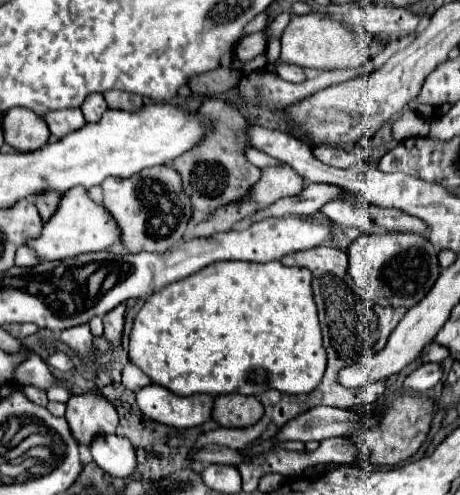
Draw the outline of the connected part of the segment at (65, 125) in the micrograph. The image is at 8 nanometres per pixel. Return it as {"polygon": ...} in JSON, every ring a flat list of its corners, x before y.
{"polygon":[[59,109,59,111,49,111,45,115,45,121,51,129,51,133,61,139,85,125,81,109]]}

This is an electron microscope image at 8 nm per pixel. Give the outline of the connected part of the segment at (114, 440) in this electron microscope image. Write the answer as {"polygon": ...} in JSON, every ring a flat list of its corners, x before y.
{"polygon":[[99,435,89,449,93,461,113,477,129,477,135,469,135,449,127,437]]}

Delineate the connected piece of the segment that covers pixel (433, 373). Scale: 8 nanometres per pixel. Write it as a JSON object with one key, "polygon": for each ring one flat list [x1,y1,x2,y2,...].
{"polygon":[[425,363,407,375,403,387,407,391,417,391,417,393,429,391,441,381,441,377,443,377,443,365,441,363]]}

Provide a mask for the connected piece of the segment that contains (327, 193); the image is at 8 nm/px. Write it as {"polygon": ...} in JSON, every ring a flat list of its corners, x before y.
{"polygon":[[309,183,299,195,287,197,277,201,275,205,269,205,267,209,261,209,255,213,255,221,265,219,265,217,287,217,287,215,313,215,317,213,327,201,345,195,349,191,335,187,335,185,325,185,325,183]]}

